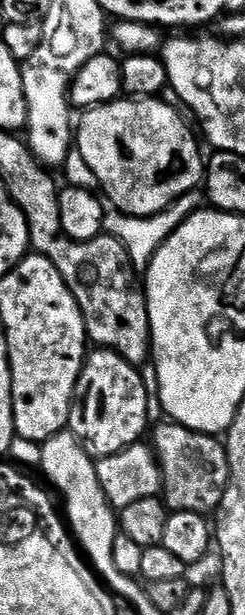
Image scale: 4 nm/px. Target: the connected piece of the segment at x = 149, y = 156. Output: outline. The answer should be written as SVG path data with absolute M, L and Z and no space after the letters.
M122 102L115 103L113 108L102 104L95 112L83 111L82 121L76 124L76 151L84 154L84 162L88 162L92 174L96 174L98 188L104 196L106 191L105 199L117 211L127 212L129 216L151 216L163 212L172 202L203 183L204 156L202 160L199 137L190 133L180 113L171 114L170 132L165 132L161 122L154 120L157 103L139 104L142 104L139 113L126 113Z

